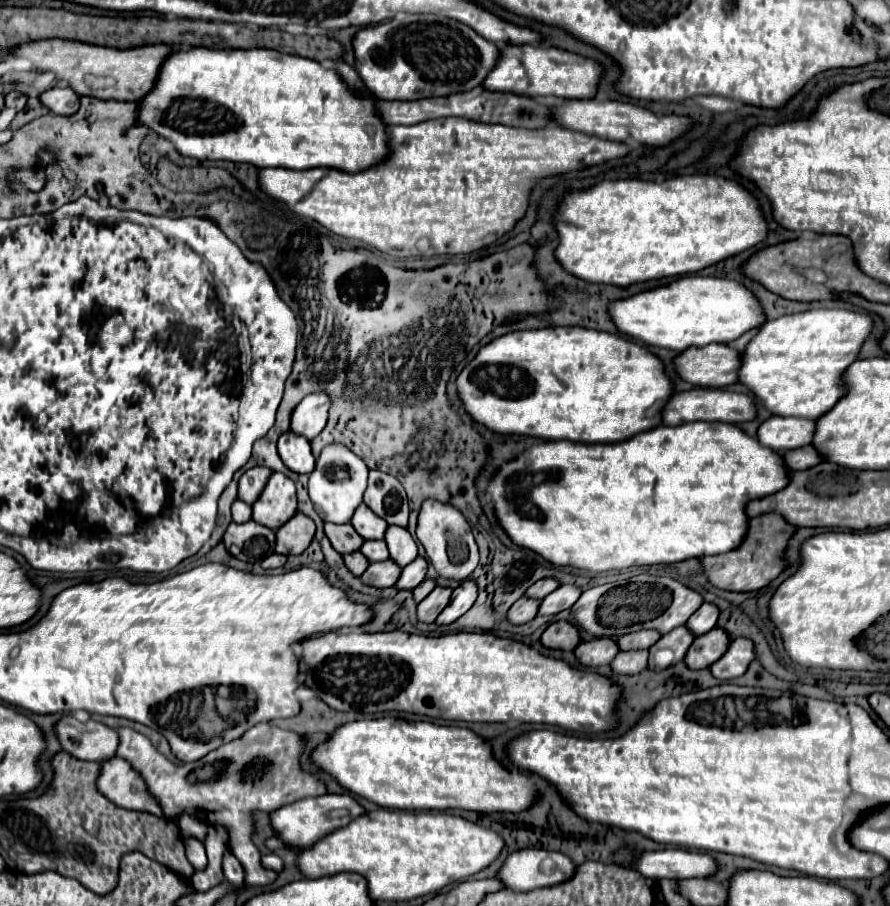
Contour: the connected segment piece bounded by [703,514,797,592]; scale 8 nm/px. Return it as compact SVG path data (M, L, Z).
M761 514L757 518L749 520L749 534L745 536L743 544L727 554L707 556L703 558L703 568L707 572L707 578L713 586L721 590L733 590L733 592L753 592L769 586L783 570L785 570L785 550L795 534L797 526L791 526L785 518L779 514Z

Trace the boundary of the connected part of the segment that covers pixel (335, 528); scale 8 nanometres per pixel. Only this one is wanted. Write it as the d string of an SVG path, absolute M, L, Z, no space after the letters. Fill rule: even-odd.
M325 522L325 536L329 538L331 546L339 554L357 552L361 548L361 544L363 544L363 538L355 532L355 528L351 528L351 524L331 524L331 522Z

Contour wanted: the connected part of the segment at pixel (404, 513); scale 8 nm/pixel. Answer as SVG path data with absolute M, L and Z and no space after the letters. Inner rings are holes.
M371 470L363 502L387 524L397 524L403 528L407 526L407 516L409 516L407 496L401 482L395 476Z

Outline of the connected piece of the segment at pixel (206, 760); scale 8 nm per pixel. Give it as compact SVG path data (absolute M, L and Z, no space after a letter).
M269 722L255 724L241 738L237 738L229 744L223 744L217 750L211 750L207 756L203 756L203 760L195 760L195 762L187 762L187 764L173 764L161 752L157 752L157 748L151 744L151 740L147 736L143 736L131 728L119 728L117 732L119 732L119 740L121 740L119 748L117 748L117 756L127 760L145 778L149 792L159 800L167 818L175 818L177 814L193 814L193 816L205 820L209 816L209 824L223 826L229 832L229 850L235 852L237 860L243 864L247 886L267 886L277 878L277 872L261 866L261 852L251 840L251 836L255 834L253 812L255 810L275 812L281 806L293 804L307 796L327 794L327 786L315 774L305 772L299 764L301 752L307 742L305 736L277 728Z

